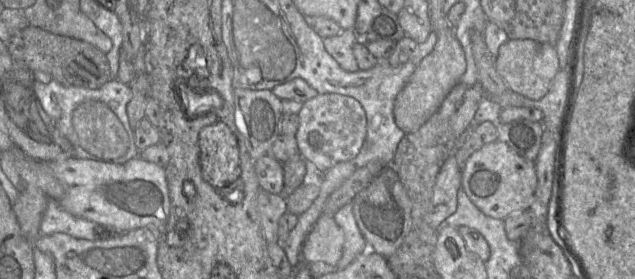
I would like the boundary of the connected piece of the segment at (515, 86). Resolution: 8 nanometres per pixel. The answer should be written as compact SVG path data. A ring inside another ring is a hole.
M509 39L502 44L495 57L495 67L509 89L535 100L547 94L560 70L555 46L532 39Z

